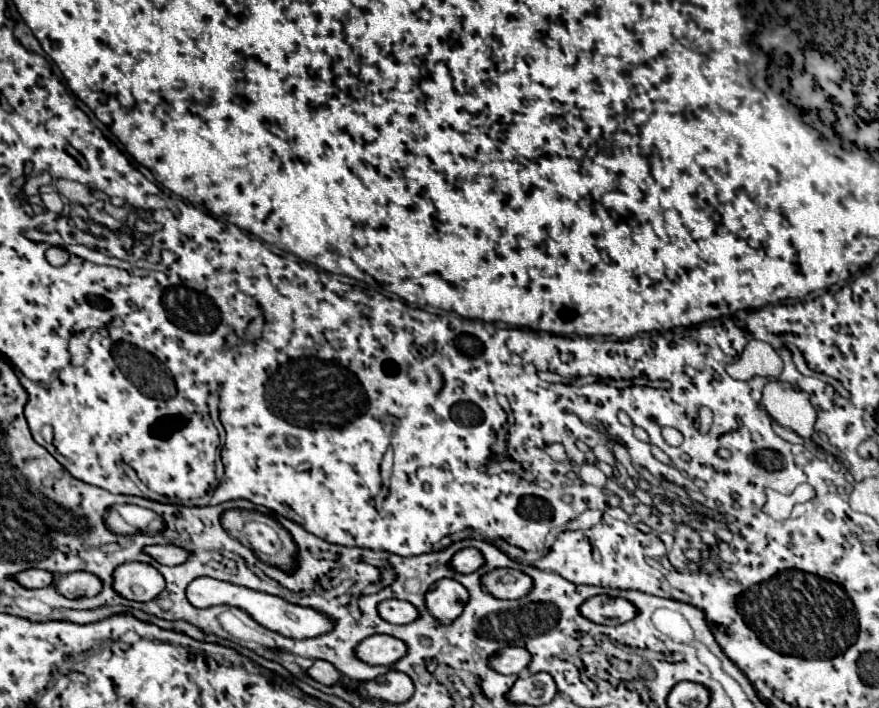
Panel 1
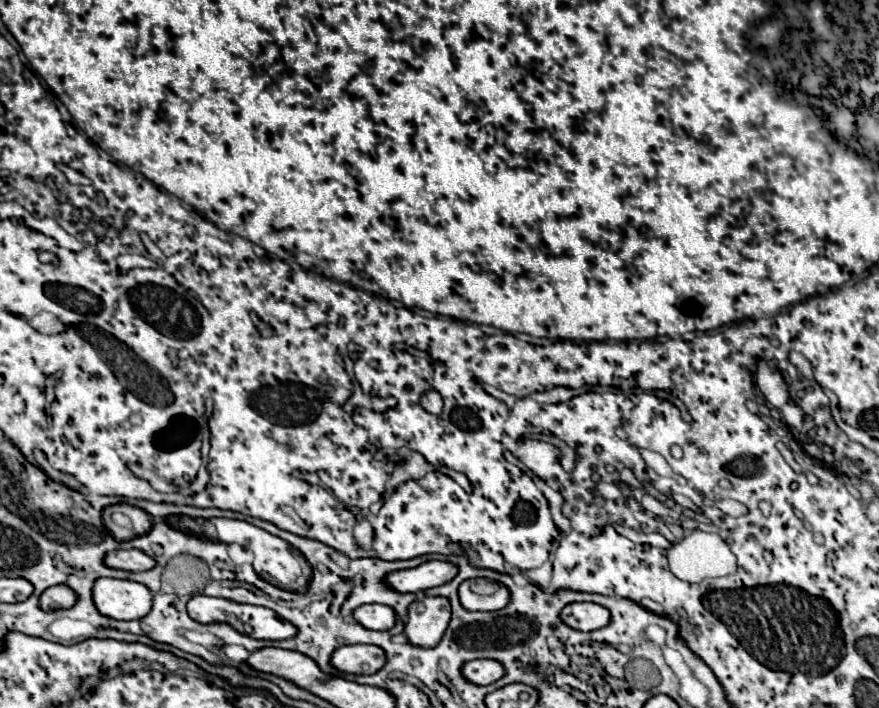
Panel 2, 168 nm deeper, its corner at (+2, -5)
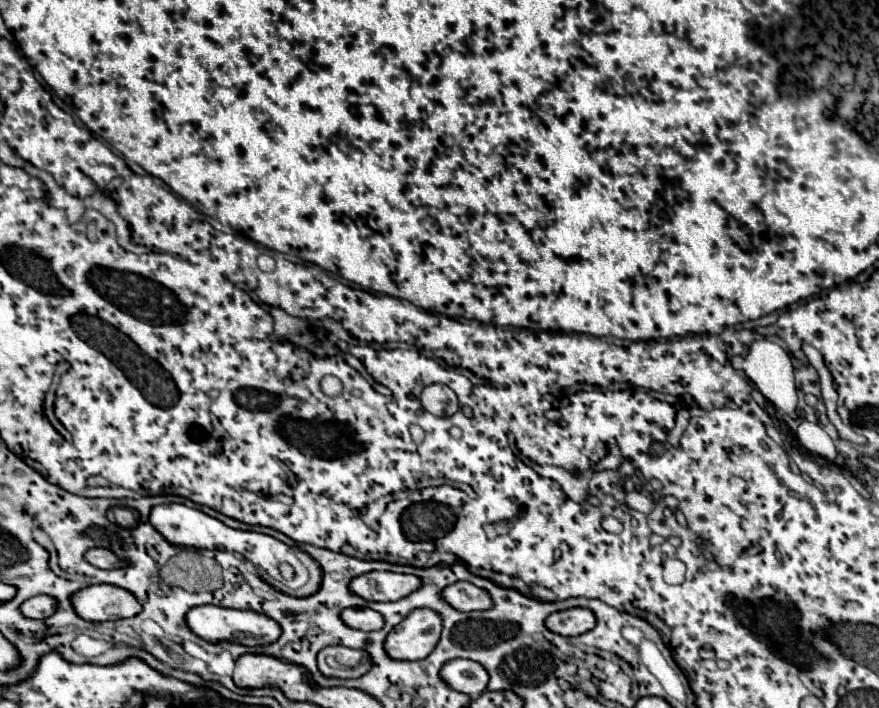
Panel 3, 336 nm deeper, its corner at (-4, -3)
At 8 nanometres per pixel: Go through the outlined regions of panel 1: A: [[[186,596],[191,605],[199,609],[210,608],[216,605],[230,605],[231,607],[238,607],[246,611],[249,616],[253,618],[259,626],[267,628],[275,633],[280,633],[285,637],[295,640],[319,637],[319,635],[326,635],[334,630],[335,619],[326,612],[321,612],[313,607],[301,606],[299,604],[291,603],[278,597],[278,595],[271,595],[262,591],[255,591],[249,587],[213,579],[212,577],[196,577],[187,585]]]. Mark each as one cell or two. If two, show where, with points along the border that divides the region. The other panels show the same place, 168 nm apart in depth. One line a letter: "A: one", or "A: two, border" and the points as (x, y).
A: one

